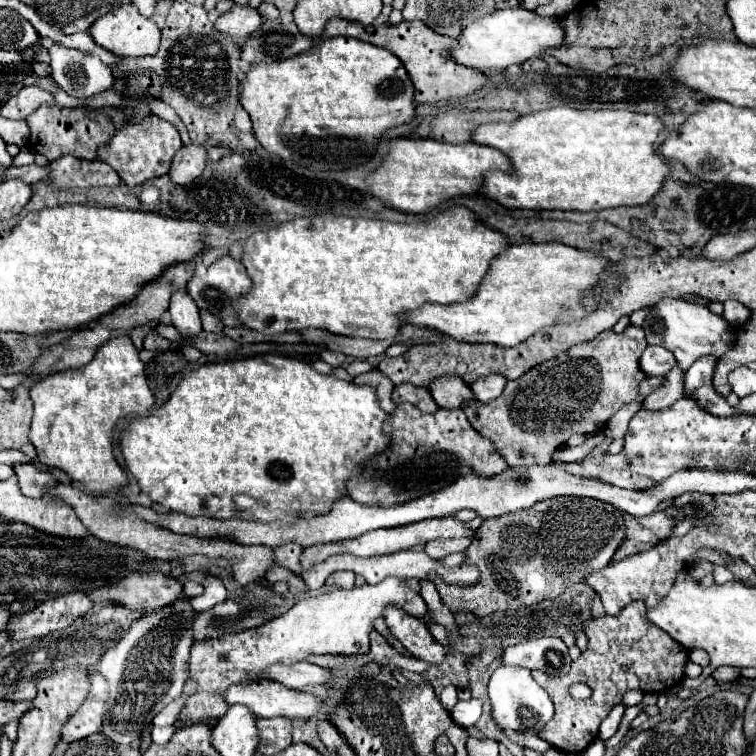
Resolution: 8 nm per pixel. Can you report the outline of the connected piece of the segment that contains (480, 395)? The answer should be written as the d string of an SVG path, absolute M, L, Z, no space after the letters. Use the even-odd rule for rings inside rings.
M487 375L485 379L477 379L469 387L471 387L471 391L473 391L473 395L475 395L477 401L489 403L489 401L497 399L503 393L505 383L507 383L507 379L501 377L501 375Z

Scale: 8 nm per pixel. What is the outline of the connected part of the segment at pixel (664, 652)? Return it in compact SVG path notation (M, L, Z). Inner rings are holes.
M629 603L619 615L603 615L591 619L583 631L589 639L587 649L565 677L551 676L543 671L533 671L533 677L549 693L555 705L555 717L539 731L539 737L551 743L559 751L581 753L591 741L597 739L599 723L607 717L613 705L621 703L621 697L629 689L641 689L643 693L665 693L681 683L685 667L689 663L689 651L675 643L665 631L651 625L645 617L645 603ZM627 665L629 671L621 667ZM575 683L587 683L593 689L589 699L573 699L569 687Z

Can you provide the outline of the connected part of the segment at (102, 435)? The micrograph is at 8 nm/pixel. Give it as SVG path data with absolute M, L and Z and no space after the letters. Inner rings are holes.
M131 335L109 339L95 351L93 361L79 369L49 375L31 389L31 399L35 411L29 441L35 445L41 463L65 471L89 491L127 485L127 475L113 457L113 429L121 417L145 415L155 403Z

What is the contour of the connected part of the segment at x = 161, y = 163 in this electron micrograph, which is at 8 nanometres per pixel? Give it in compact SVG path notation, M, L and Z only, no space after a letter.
M151 115L149 119L145 117L139 123L121 127L115 133L115 137L111 137L111 141L97 151L99 153L97 159L109 163L129 187L135 187L147 179L161 177L165 173L169 173L171 159L181 147L183 147L183 143L181 143L177 129L171 123L159 119L157 115Z

